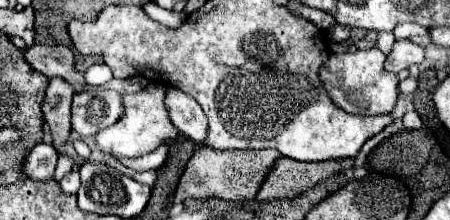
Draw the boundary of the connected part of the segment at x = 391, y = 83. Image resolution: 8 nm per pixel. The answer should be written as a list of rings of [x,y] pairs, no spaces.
[[[379,48],[331,54],[321,66],[321,82],[331,100],[349,114],[389,114],[399,98],[399,78],[383,68],[385,54]]]

